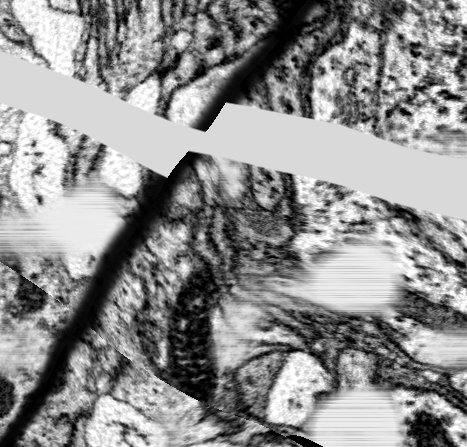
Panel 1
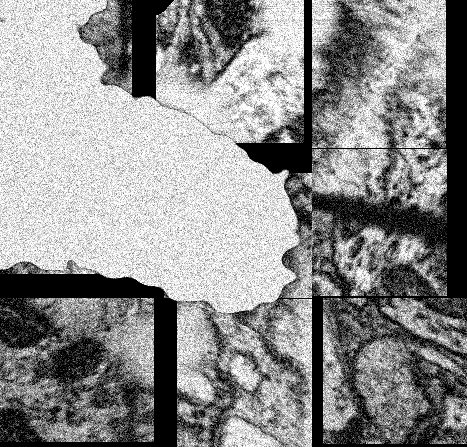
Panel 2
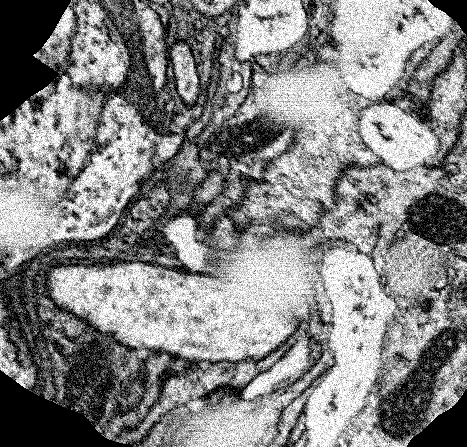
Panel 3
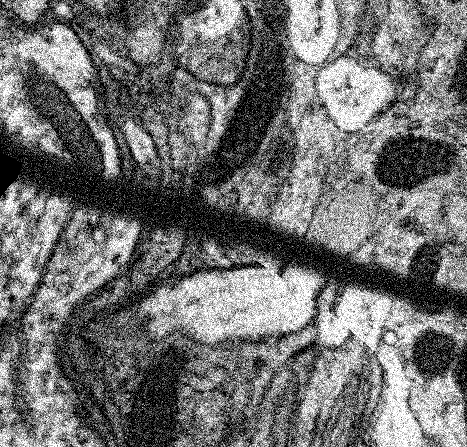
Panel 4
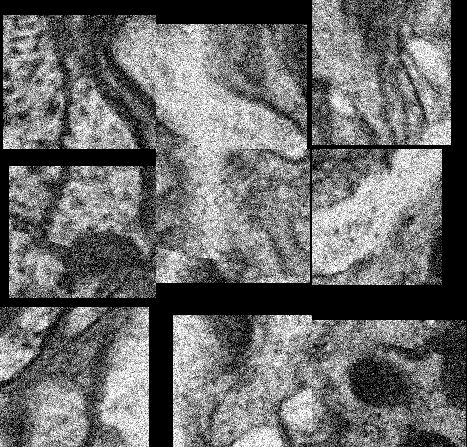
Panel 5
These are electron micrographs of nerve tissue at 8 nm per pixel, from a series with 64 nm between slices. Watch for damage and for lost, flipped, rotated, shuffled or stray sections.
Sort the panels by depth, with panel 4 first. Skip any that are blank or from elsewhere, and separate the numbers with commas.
4, 1, 3, 5, 2

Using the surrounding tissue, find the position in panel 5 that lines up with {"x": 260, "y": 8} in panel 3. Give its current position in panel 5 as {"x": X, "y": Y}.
{"x": 117, "y": 419}

